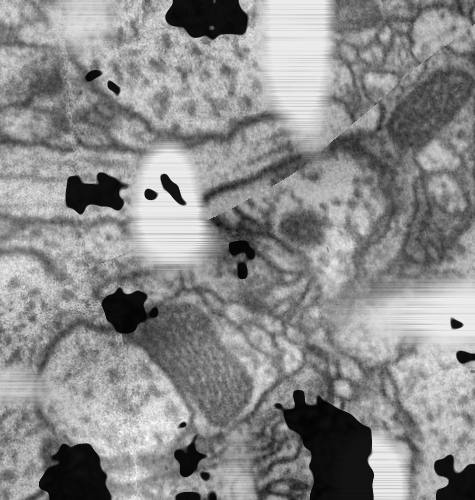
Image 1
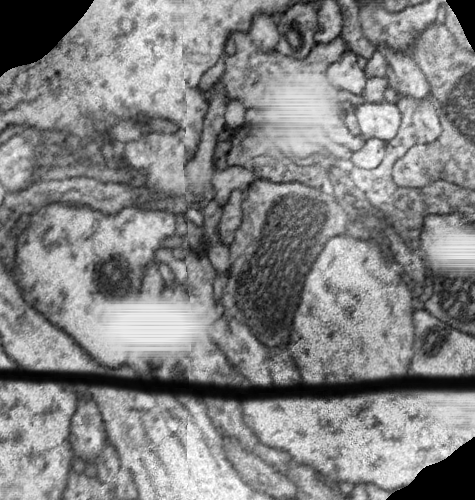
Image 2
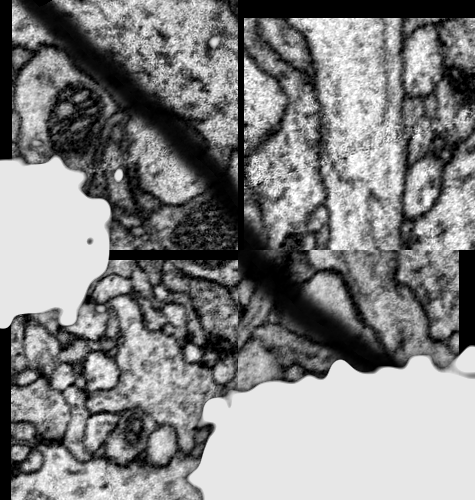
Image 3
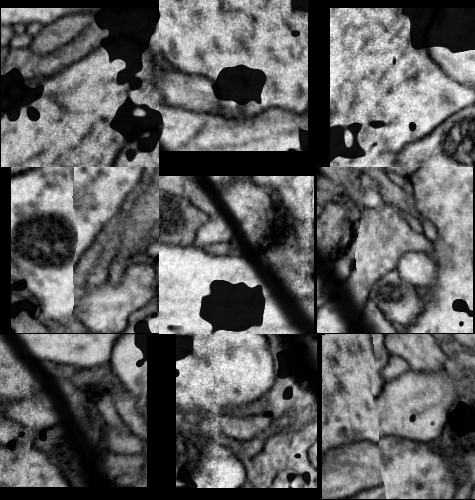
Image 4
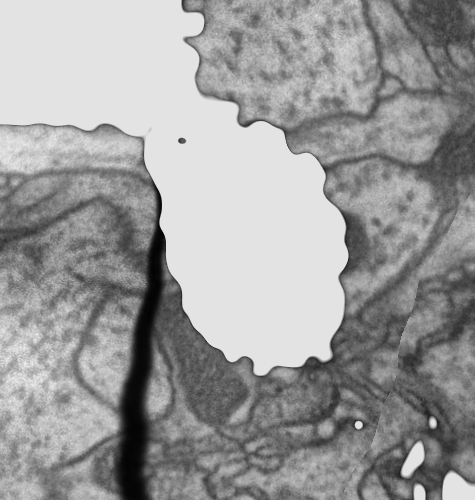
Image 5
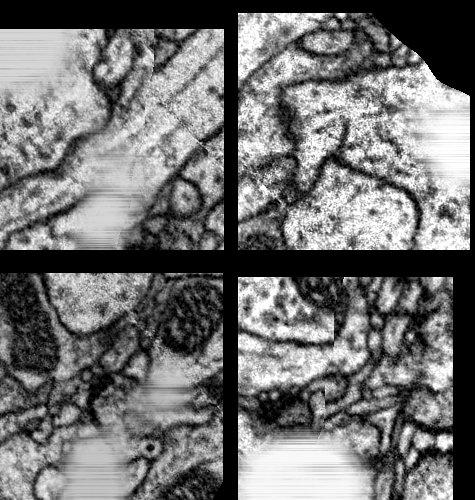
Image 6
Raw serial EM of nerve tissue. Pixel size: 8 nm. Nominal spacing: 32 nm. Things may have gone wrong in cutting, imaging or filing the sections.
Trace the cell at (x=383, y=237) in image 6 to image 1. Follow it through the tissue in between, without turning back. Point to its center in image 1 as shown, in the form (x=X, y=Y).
(x=106, y=394)

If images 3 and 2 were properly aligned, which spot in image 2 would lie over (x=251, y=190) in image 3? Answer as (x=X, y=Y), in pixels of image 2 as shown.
(x=242, y=379)

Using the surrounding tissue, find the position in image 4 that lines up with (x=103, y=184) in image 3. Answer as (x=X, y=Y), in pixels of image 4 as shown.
(x=231, y=441)

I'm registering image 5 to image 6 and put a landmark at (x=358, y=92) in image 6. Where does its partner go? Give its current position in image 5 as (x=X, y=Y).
(x=37, y=252)

